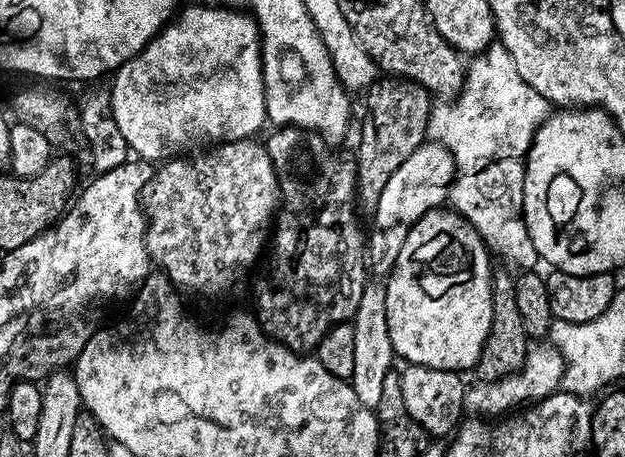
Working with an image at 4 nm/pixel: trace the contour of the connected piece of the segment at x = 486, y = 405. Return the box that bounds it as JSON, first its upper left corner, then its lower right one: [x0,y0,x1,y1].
[464,340,565,416]

